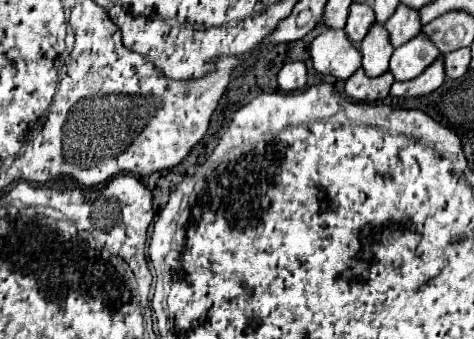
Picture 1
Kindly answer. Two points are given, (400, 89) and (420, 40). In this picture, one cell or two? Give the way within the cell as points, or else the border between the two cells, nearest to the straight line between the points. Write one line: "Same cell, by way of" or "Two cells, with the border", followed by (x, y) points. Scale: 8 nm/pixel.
Two cells, with the border (395, 81), (405, 82), (417, 78), (422, 72), (425, 72), (426, 68), (429, 68), (436, 62), (441, 55)

